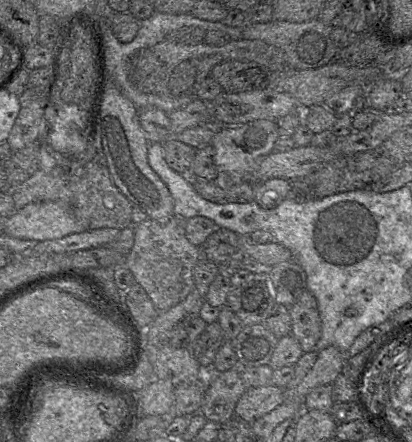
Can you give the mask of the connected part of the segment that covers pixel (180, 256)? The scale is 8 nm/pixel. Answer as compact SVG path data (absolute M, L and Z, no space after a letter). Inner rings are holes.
M173 214L173 216L168 220L156 221L147 218L145 221L141 222L140 224L128 226L128 227L133 227L134 243L131 250L125 256L124 266L126 266L132 272L136 282L143 287L143 289L146 291L146 293L148 294L148 296L150 297L151 301L153 302L154 306L158 311L166 311L172 308L173 306L177 305L179 302L185 299L187 295L195 288L194 279L193 279L193 268L196 265L196 263L200 260L200 247L193 245L187 239L185 234L186 220L187 220L186 218L182 218L180 216Z

